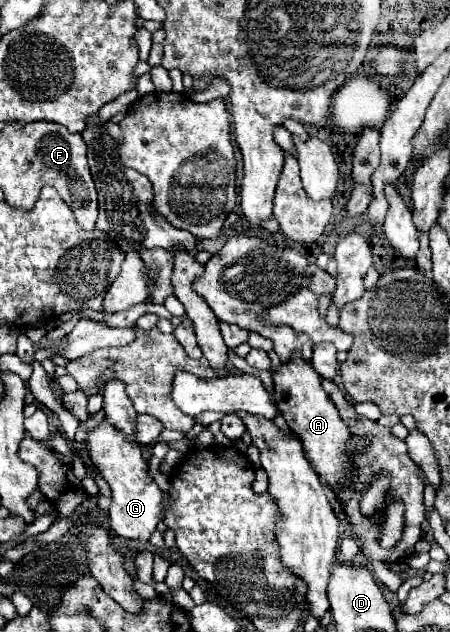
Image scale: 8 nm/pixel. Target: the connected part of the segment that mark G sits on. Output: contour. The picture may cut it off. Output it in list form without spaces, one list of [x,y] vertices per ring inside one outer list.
[[[102,421],[96,429],[88,433],[86,447],[94,467],[102,473],[112,489],[112,505],[110,505],[110,527],[118,537],[132,541],[148,541],[156,531],[156,525],[164,517],[162,499],[164,493],[154,483],[148,465],[140,455],[140,445],[134,441],[126,441],[110,423]]]

